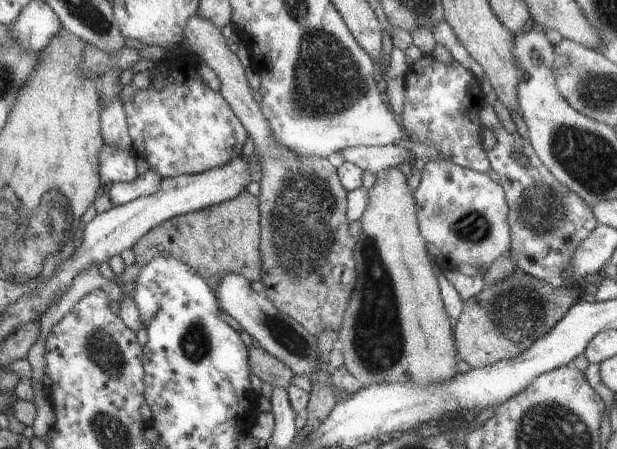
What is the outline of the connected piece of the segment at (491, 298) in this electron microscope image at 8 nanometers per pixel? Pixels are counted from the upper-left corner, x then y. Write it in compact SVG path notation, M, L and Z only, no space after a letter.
M527 273L508 277L484 286L477 294L462 301L462 311L452 327L454 345L458 360L464 360L470 367L484 367L498 360L510 359L524 351L534 340L543 336L573 305L573 299L563 285L553 287L547 281L542 281Z

